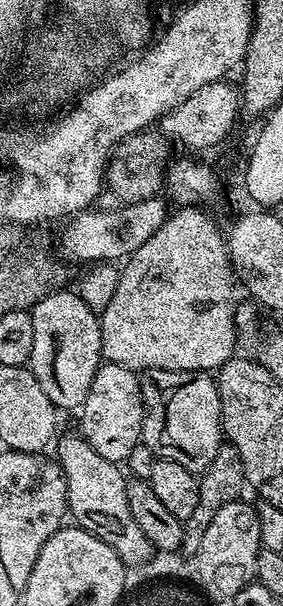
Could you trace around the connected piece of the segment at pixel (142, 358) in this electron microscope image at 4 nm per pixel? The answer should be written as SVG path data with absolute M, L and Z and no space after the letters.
M180 206L162 222L161 228L138 250L134 250L132 256L123 261L122 267L119 269L120 277L116 283L114 290L114 298L110 298L110 306L106 306L106 310L99 313L100 329L102 330L102 350L101 357L109 364L117 364L118 366L126 366L131 368L137 374L143 374L148 370L174 370L175 372L206 372L215 373L238 352L238 337L236 334L236 309L238 300L232 297L232 284L234 285L234 273L232 263L228 257L228 246L226 243L225 233L220 232L220 228L216 225L216 220L208 212L200 206Z

